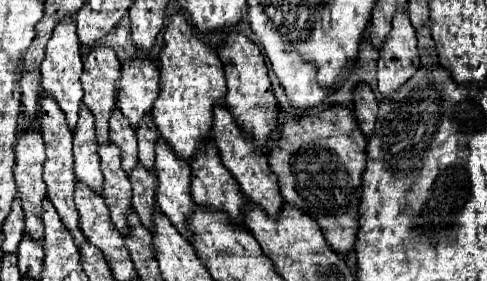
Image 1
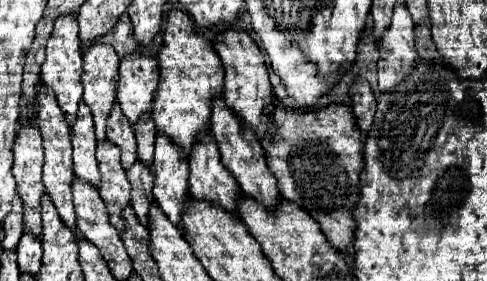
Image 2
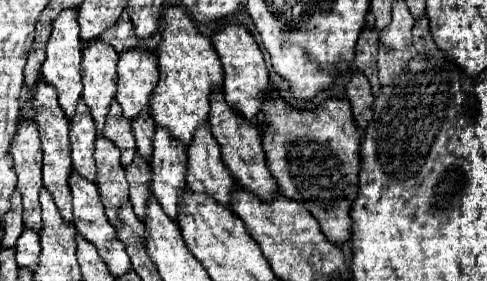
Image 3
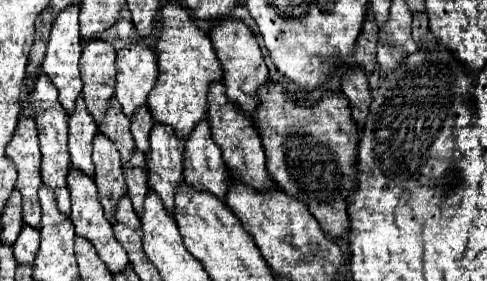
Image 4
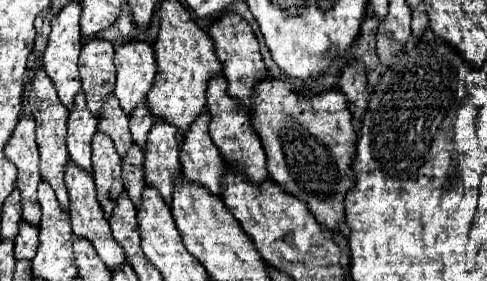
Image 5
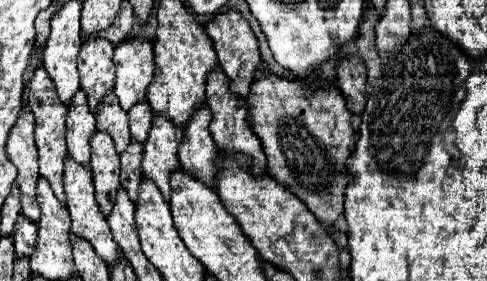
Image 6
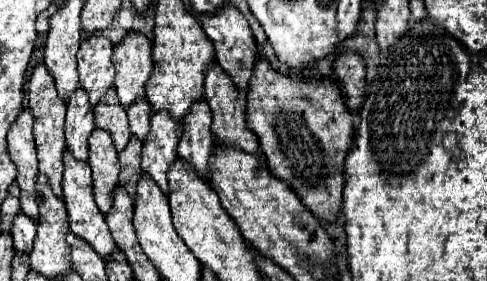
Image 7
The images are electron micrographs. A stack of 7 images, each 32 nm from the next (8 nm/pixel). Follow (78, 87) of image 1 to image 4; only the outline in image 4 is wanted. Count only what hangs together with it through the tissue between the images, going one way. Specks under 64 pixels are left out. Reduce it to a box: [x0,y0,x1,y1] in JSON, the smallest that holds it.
[42,6,82,116]

